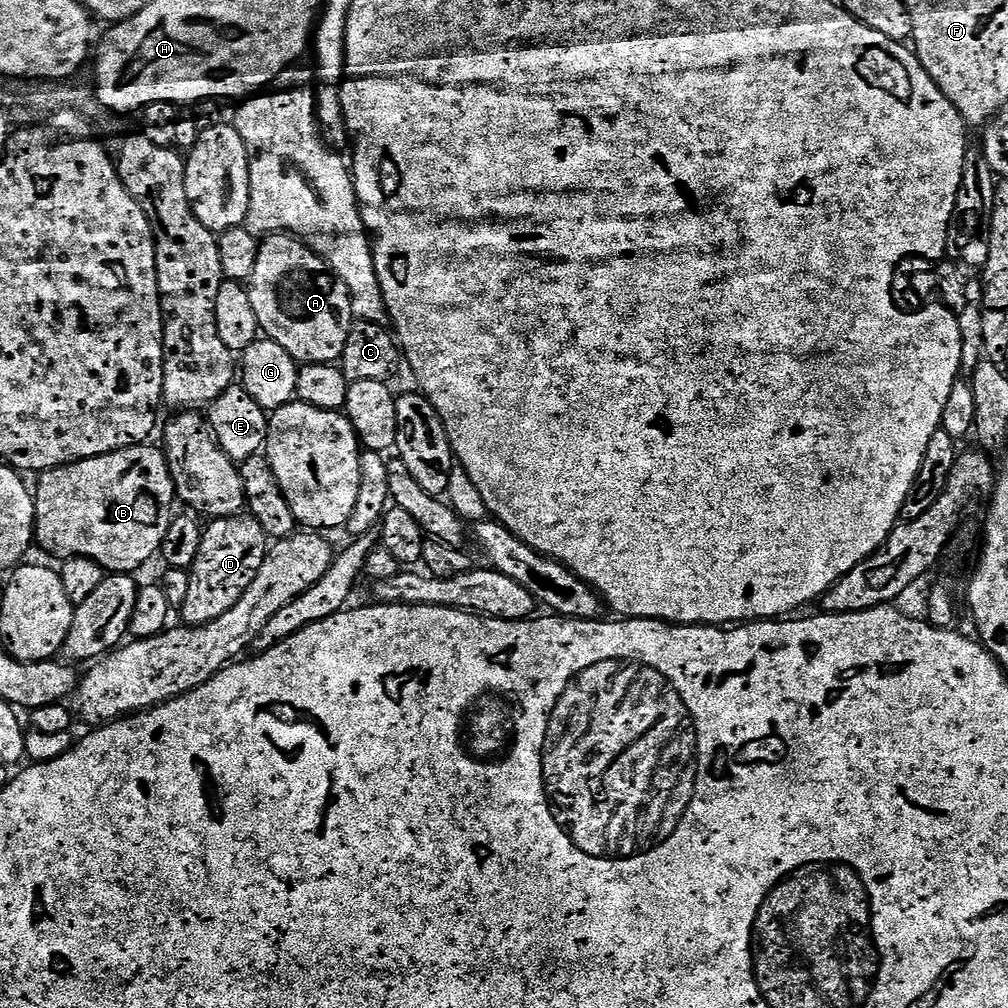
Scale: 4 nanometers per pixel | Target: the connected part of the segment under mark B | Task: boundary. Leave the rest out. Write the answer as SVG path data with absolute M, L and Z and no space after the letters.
M145 442L136 444L133 448L123 448L110 454L102 454L98 458L86 458L73 464L64 464L61 468L51 468L48 472L39 473L40 485L35 485L34 495L36 497L36 535L34 537L37 545L41 544L48 552L53 552L59 558L69 556L85 556L94 562L98 562L109 573L112 574L132 574L140 568L152 555L159 553L164 547L168 531L174 519L172 507L178 504L178 493L176 483L172 480L172 472L168 468L167 455L159 447L151 448L151 443Z

